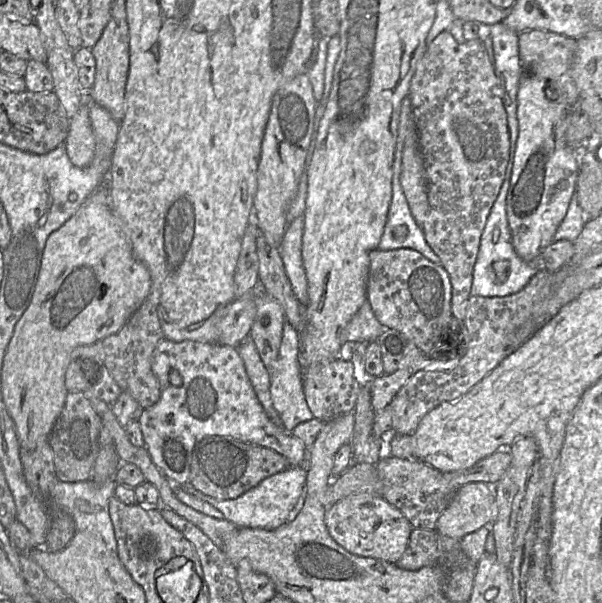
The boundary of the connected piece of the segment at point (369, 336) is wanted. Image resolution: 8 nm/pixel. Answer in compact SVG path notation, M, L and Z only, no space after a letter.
M366 300L342 331L341 340L343 343L354 342L352 355L363 355L368 344L376 341L386 329L388 328L377 320L369 301Z

